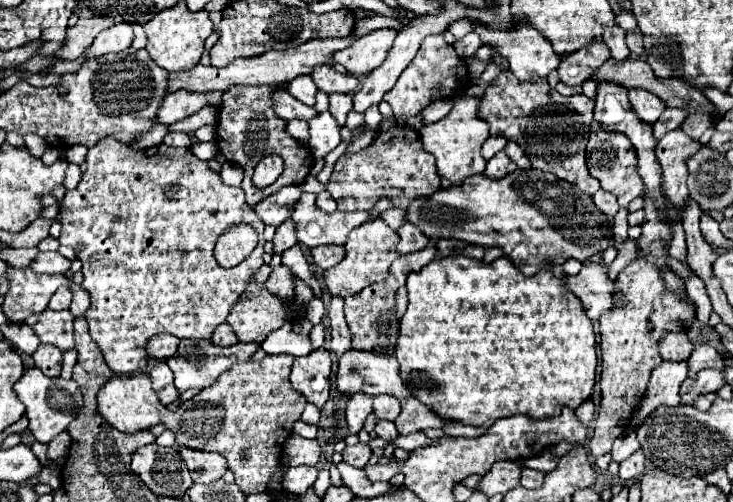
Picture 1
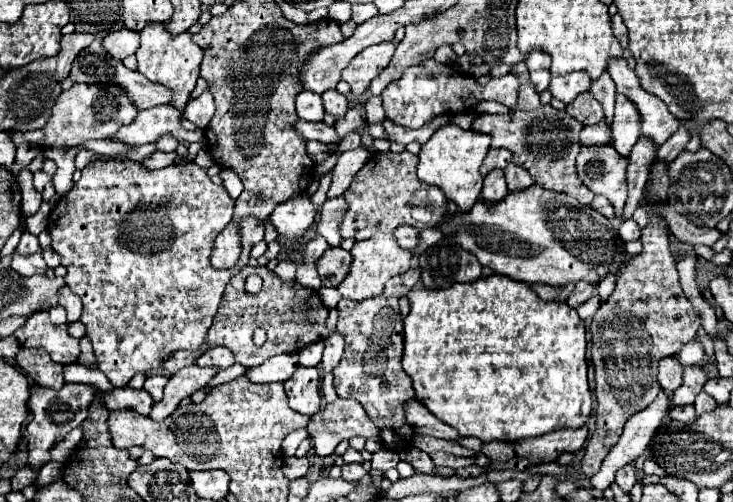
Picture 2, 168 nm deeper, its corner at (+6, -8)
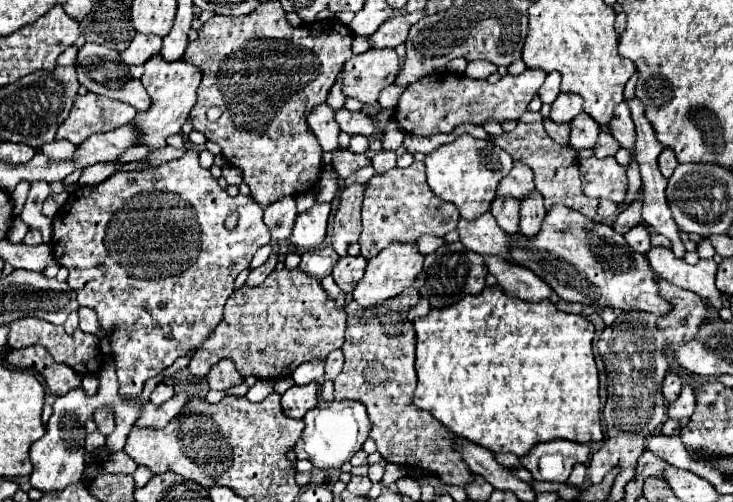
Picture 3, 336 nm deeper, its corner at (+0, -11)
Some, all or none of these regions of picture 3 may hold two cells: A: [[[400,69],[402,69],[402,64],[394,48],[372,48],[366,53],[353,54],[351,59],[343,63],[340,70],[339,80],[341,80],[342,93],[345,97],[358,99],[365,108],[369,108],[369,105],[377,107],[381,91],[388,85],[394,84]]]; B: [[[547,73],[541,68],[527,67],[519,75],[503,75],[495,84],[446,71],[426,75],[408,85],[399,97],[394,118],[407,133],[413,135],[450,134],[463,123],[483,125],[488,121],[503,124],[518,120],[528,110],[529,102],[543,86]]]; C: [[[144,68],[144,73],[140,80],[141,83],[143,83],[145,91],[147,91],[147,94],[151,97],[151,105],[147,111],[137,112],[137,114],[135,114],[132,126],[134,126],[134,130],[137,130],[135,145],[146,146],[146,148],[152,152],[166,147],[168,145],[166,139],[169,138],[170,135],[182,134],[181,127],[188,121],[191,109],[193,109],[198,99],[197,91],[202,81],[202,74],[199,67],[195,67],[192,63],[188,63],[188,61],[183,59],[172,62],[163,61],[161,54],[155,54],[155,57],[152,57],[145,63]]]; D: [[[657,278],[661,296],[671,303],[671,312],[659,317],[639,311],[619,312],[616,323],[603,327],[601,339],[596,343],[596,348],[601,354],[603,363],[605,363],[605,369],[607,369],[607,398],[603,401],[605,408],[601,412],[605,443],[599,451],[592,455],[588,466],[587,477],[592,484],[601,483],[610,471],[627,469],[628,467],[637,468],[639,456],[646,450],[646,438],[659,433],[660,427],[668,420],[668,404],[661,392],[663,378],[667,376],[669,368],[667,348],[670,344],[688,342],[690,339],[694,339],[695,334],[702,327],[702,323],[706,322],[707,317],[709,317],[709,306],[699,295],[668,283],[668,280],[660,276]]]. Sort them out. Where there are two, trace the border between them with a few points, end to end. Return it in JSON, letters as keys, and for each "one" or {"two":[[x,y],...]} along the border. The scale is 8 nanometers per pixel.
{"A":"one","B":"one","C":"one","D":"one"}

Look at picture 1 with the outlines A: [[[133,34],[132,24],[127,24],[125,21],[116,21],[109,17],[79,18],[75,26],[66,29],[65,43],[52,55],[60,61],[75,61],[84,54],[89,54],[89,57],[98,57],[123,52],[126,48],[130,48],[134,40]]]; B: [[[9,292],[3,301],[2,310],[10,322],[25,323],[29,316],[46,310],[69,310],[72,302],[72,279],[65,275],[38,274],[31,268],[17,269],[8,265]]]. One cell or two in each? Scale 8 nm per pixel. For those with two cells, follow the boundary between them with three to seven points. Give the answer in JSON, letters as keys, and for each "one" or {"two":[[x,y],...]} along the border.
{"A":{"two":[[116,21],[109,27],[106,27],[86,47],[85,53]]},"B":{"two":[[70,289],[66,286],[61,286],[48,301],[48,306]]}}

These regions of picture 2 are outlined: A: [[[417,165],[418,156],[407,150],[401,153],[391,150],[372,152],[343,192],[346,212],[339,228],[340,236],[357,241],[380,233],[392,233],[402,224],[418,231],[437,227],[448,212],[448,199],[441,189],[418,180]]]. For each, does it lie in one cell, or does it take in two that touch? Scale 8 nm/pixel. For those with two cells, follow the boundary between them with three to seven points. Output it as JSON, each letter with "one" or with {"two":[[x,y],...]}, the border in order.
{"A":"one"}

